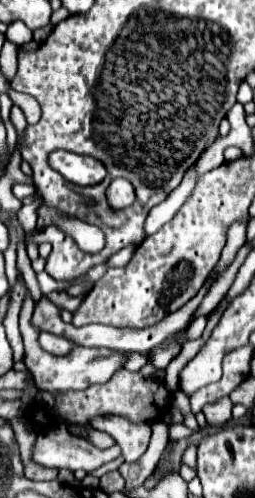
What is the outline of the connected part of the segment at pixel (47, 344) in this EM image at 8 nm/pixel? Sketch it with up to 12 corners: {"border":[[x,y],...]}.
{"border":[[40,333],[38,343],[52,355],[66,355],[74,343],[52,333]]}

